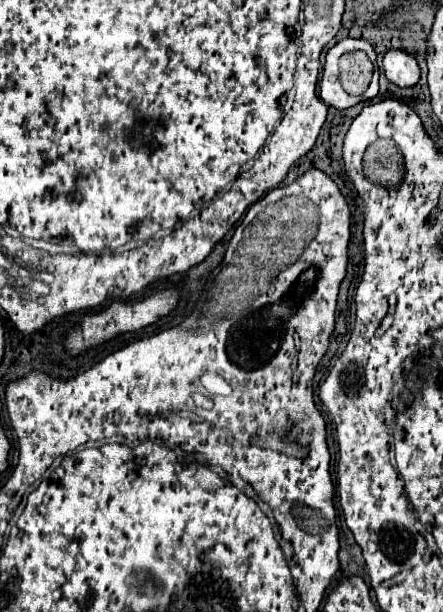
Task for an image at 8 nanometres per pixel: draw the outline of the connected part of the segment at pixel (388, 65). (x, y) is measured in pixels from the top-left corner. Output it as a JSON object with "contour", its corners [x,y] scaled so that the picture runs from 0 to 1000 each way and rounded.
{"contour":[[[878,80],[865,90],[865,116],[869,126],[901,142],[932,142],[946,132],[941,100],[901,80]]]}

